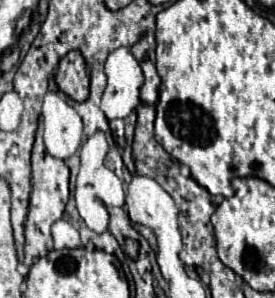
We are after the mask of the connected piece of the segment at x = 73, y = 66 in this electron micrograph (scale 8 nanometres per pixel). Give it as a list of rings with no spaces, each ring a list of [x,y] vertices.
[[[72,50],[64,58],[60,58],[58,72],[56,72],[56,84],[60,92],[70,96],[76,102],[84,102],[88,98],[88,86],[90,76],[86,70],[86,62],[80,52]]]

